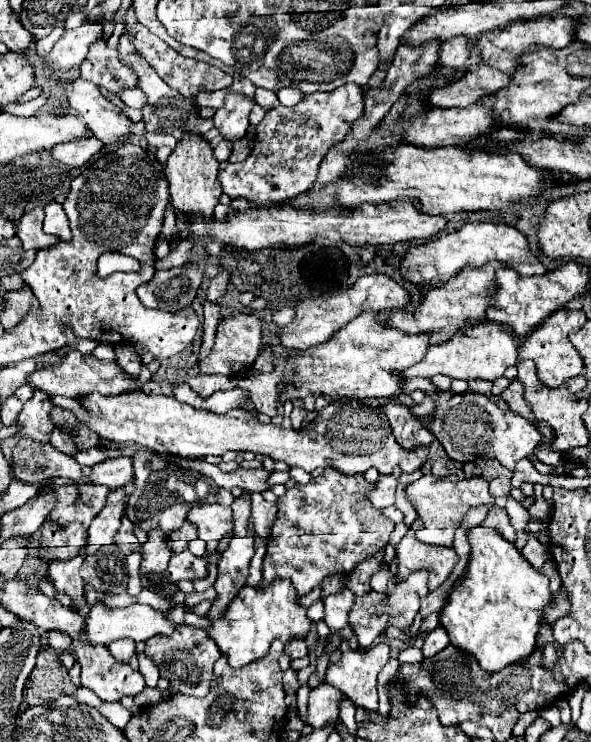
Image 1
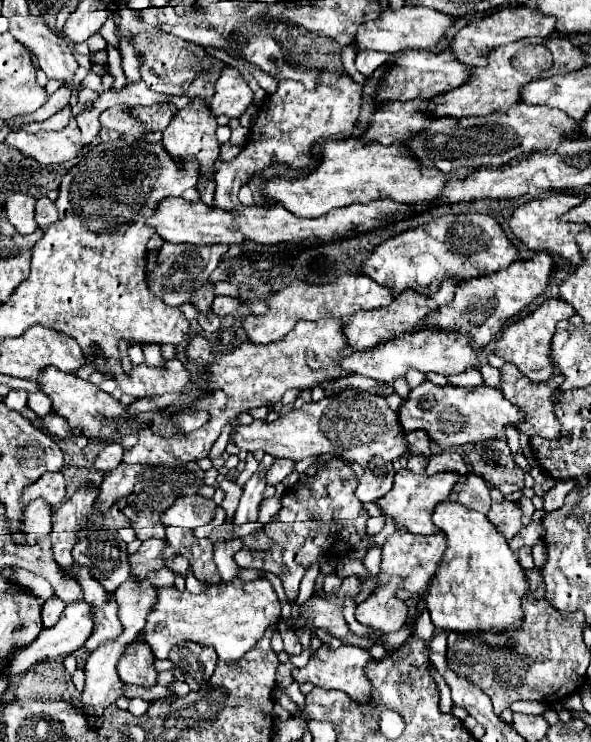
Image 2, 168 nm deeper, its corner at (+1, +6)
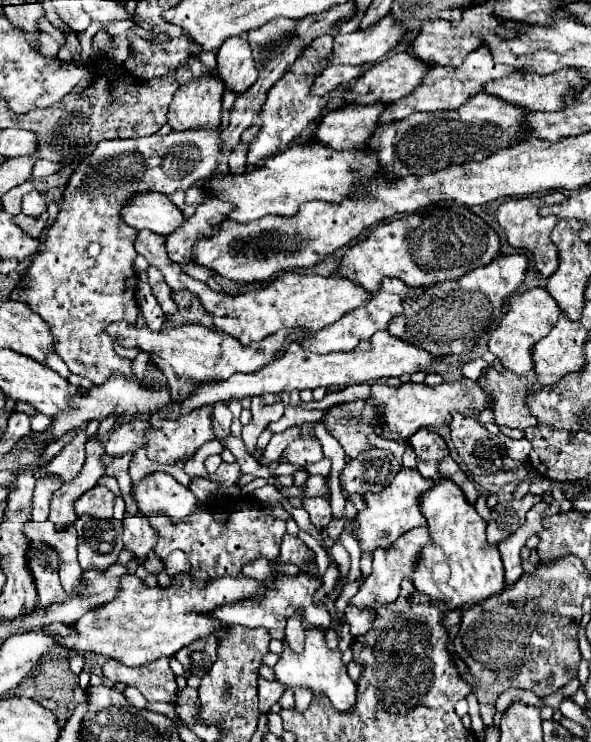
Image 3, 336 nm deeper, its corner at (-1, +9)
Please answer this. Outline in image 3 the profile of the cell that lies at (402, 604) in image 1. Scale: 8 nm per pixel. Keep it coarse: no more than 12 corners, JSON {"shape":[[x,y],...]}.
{"shape":[[345,607],[351,635],[359,637],[371,629],[375,611]]}

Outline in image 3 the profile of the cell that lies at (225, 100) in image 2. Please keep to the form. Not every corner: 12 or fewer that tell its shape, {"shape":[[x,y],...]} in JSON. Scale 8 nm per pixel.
{"shape":[[245,35],[223,41],[217,75],[237,95],[257,71]]}

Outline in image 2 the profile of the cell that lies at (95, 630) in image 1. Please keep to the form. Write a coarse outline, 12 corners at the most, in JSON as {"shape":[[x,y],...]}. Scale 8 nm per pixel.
{"shape":[[71,602],[57,626],[17,650],[7,676],[83,648],[93,606]]}

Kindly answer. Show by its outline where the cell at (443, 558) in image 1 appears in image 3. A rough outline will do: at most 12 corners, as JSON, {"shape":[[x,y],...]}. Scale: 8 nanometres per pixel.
{"shape":[[411,529],[373,553],[373,571],[351,603],[377,609],[393,603],[431,541]]}

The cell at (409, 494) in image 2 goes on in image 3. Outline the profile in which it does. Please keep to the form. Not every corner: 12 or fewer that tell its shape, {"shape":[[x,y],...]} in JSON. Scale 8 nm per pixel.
{"shape":[[401,469],[367,493],[353,519],[361,553],[389,547],[427,521],[419,495],[433,481]]}

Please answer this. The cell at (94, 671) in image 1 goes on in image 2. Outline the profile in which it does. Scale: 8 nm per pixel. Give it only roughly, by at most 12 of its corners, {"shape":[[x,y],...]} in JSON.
{"shape":[[131,642],[117,662],[125,684],[153,686],[149,646]]}

